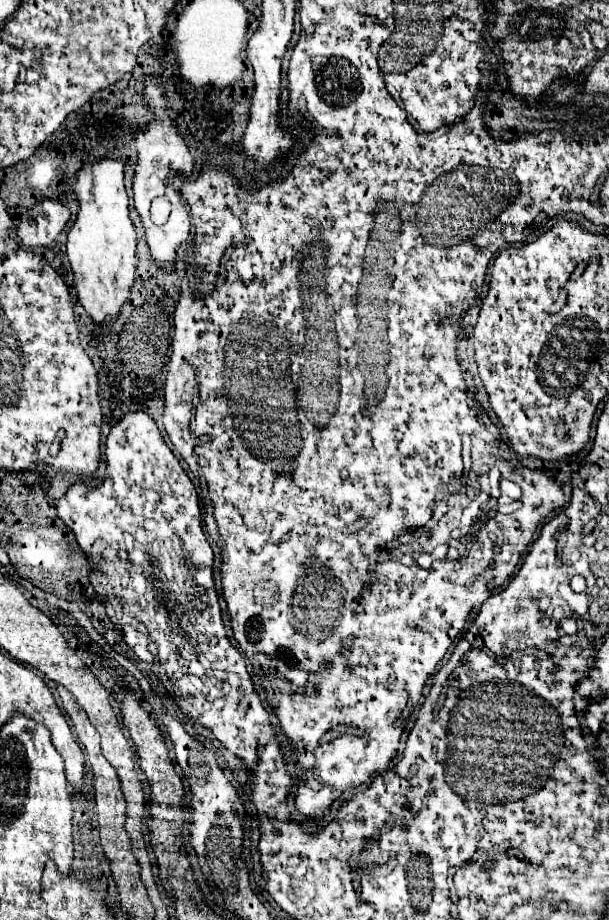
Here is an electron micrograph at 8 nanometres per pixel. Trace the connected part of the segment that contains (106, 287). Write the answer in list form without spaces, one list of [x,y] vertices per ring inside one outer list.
[[[98,158],[94,162],[86,162],[80,168],[80,178],[74,184],[74,192],[80,202],[80,212],[76,216],[74,226],[68,232],[68,260],[74,272],[78,302],[86,308],[86,312],[92,316],[94,322],[114,320],[120,312],[122,304],[130,296],[130,288],[134,282],[134,270],[136,270],[136,228],[130,220],[130,208],[128,208],[128,194],[124,186],[124,160],[120,158]]]

